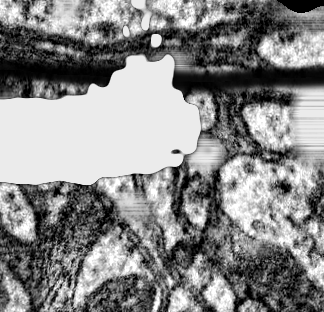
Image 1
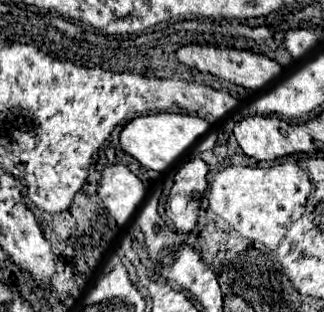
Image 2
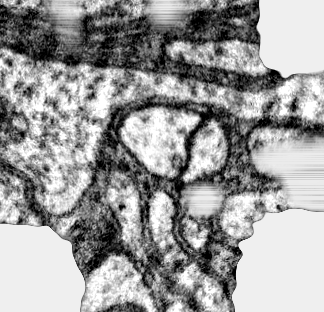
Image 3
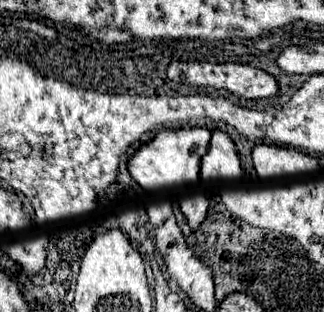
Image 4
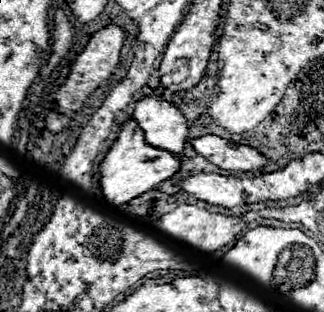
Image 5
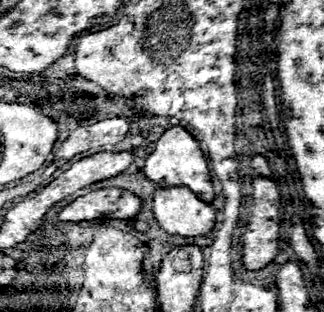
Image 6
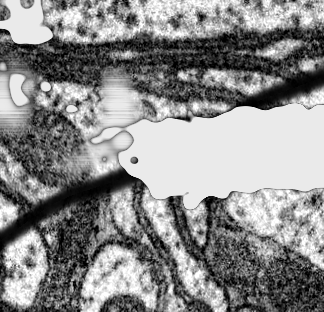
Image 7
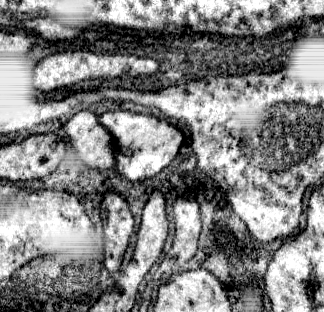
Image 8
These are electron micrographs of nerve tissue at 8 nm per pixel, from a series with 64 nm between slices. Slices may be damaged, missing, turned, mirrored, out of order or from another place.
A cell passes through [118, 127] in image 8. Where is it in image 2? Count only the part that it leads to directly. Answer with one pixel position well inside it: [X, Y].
[166, 142]

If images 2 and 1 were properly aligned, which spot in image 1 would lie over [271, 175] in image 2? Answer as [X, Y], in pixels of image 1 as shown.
[284, 172]

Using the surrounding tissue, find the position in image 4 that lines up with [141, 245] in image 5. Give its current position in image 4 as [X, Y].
[53, 185]

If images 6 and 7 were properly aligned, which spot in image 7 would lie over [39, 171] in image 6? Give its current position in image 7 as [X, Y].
[147, 254]

